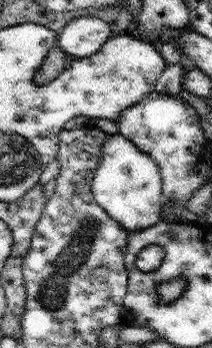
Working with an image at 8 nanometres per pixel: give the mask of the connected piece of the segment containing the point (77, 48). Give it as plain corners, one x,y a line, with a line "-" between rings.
81,16
71,19
64,30
57,34
57,47
64,50
70,59
90,57
101,50
106,40
114,34
107,22
94,16

